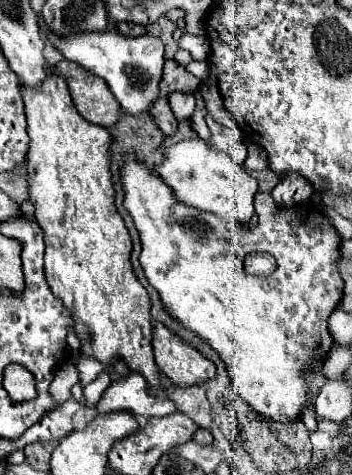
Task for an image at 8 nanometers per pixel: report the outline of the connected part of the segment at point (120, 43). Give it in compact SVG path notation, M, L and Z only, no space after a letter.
M118 29L110 31L88 31L88 33L72 33L66 37L54 35L46 31L48 41L68 59L84 67L86 71L102 77L124 111L132 115L148 113L148 107L158 97L158 83L162 79L164 67L164 45L158 37L142 35L142 37L126 37Z

